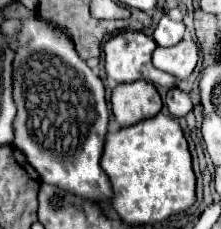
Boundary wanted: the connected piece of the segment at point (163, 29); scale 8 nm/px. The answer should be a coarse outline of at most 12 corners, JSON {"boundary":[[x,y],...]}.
{"boundary":[[163,16],[153,32],[157,46],[175,46],[185,24]]}

